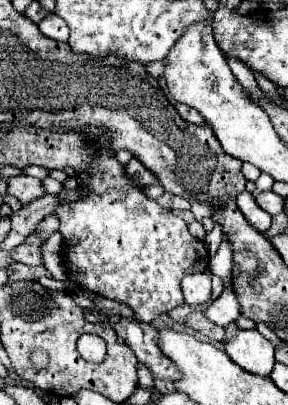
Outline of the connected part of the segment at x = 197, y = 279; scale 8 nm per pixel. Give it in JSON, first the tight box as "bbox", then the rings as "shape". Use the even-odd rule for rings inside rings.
{"bbox":[181,272,211,306],"shape":[[[207,272],[201,274],[189,274],[181,282],[185,304],[197,306],[211,298],[211,276]]]}

